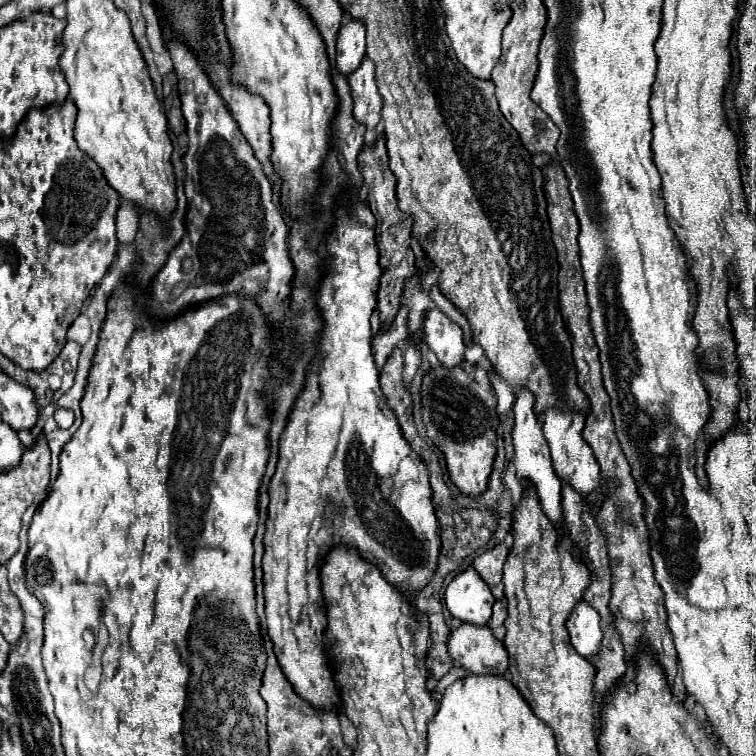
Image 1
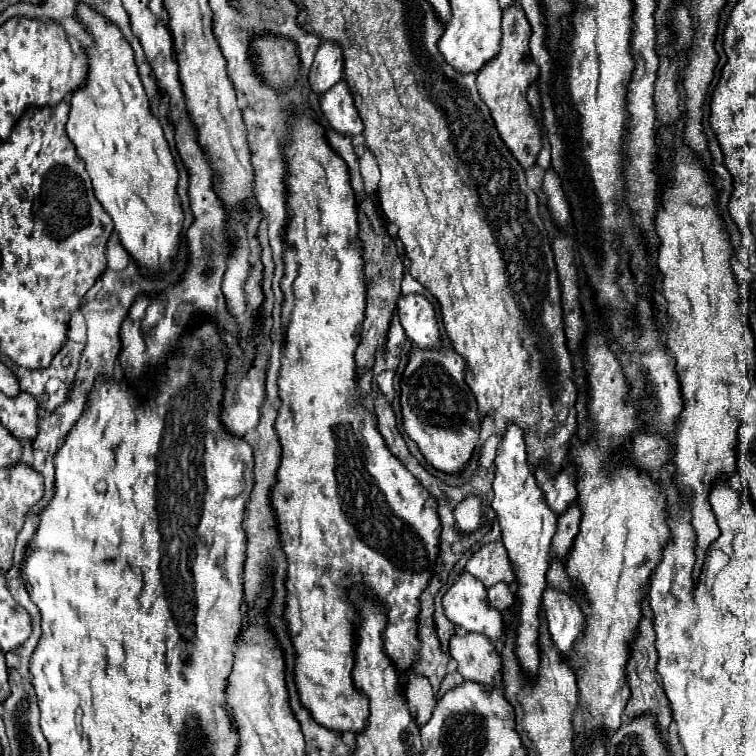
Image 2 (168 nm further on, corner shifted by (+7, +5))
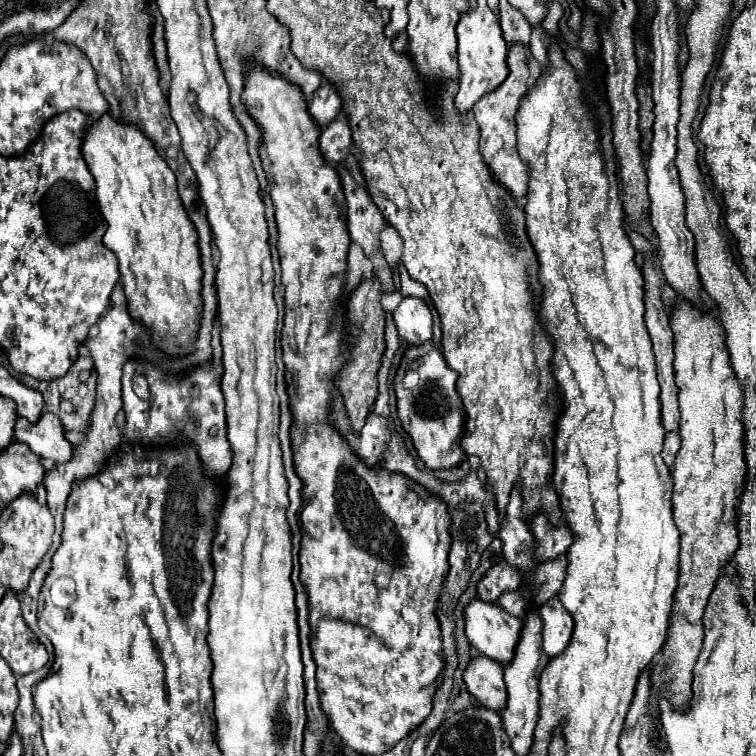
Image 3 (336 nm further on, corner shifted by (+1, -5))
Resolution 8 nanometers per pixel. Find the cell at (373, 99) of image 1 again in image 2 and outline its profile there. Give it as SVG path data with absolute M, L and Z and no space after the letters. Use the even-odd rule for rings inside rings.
M341 79L333 89L329 89L321 97L321 109L327 123L343 133L343 135L359 135L363 133L363 121L359 117L359 111L353 101L353 93L349 91L349 85L345 79Z

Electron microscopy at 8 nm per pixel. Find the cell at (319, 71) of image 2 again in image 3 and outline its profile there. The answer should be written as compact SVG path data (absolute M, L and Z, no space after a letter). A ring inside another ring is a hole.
M323 83L319 91L315 91L315 95L309 99L307 105L307 113L311 115L317 127L329 125L339 111L341 111L341 103L339 97L335 95L335 87L327 87L327 83Z

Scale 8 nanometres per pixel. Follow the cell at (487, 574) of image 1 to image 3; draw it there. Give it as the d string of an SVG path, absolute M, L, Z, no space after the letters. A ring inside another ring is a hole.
M505 559L493 565L477 585L477 597L487 603L495 603L505 591L515 591L521 585L521 573Z

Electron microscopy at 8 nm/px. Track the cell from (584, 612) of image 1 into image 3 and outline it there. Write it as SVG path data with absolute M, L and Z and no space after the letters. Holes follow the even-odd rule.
M551 597L539 607L539 617L543 619L543 651L549 657L555 657L567 647L571 639L573 619L557 597Z

